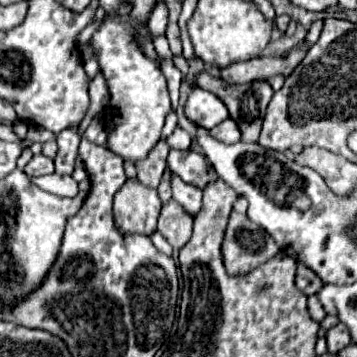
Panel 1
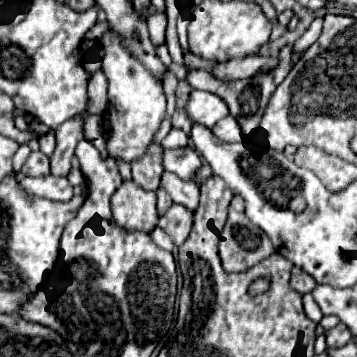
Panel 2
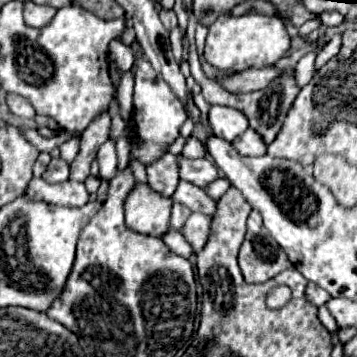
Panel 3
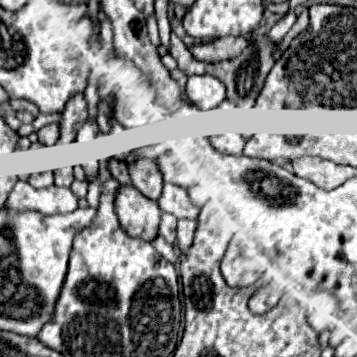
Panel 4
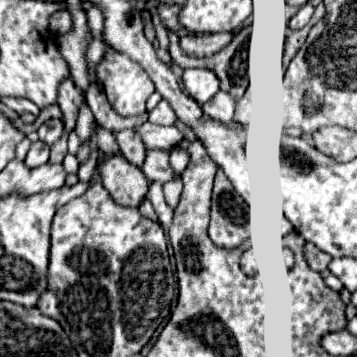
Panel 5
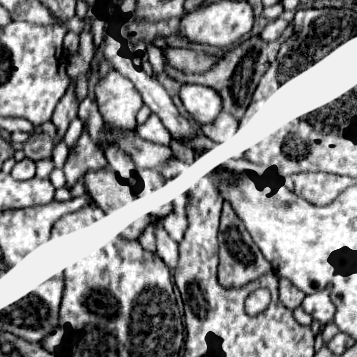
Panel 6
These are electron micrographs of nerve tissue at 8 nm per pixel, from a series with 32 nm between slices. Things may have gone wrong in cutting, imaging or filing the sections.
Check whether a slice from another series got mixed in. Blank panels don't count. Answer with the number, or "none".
none

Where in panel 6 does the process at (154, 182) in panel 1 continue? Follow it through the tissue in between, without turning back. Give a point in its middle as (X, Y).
(120, 162)

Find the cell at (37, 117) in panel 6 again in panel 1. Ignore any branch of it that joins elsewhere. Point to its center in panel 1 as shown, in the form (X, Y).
(44, 80)

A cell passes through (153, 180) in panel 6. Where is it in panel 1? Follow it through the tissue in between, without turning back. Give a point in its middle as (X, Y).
(189, 196)

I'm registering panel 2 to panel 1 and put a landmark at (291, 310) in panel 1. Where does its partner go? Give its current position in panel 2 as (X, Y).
(289, 309)

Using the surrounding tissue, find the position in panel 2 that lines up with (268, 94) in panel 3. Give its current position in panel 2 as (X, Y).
(250, 82)

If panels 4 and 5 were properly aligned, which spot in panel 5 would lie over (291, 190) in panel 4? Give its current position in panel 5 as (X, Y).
(311, 162)

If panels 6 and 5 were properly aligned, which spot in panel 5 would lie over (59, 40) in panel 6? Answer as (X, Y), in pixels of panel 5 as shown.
(41, 17)

